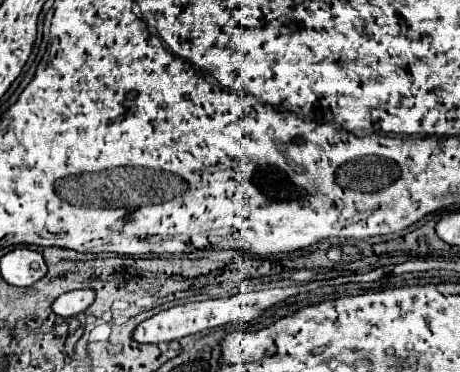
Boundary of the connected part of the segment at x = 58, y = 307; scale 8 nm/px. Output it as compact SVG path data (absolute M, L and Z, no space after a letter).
M74 290L74 292L62 294L60 298L54 300L52 312L62 318L72 318L72 316L78 316L80 312L84 312L92 302L94 302L92 290Z

